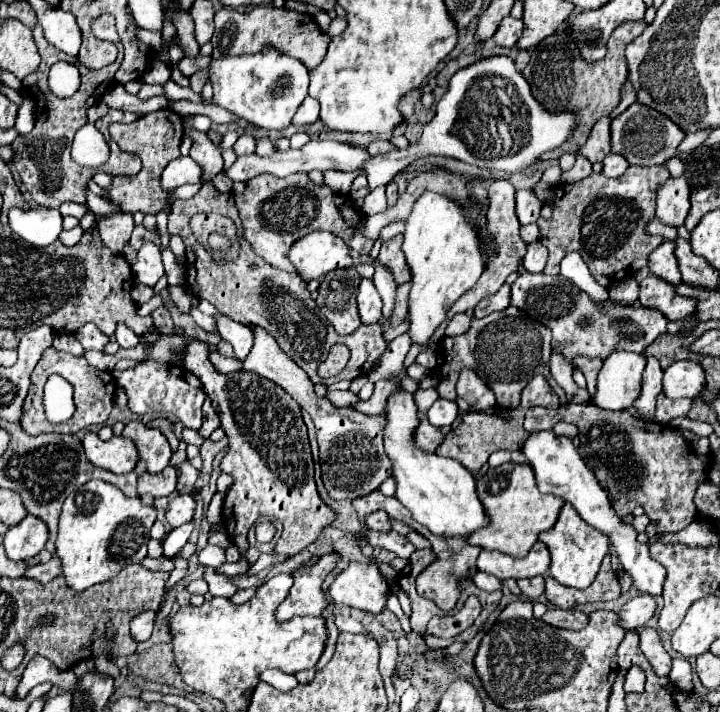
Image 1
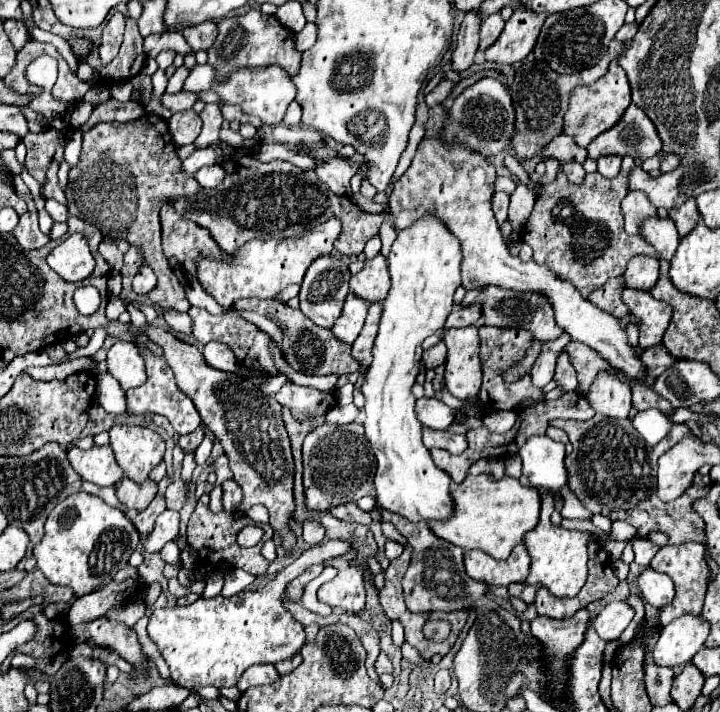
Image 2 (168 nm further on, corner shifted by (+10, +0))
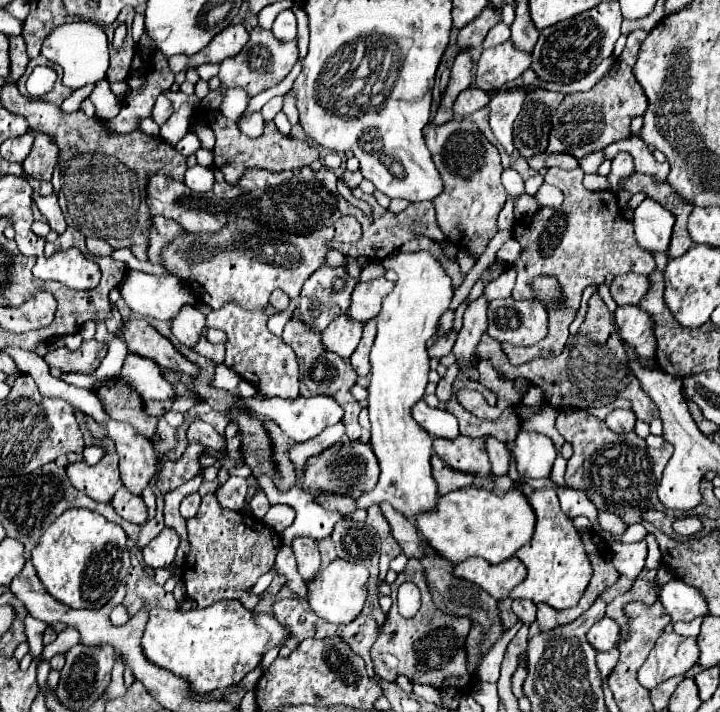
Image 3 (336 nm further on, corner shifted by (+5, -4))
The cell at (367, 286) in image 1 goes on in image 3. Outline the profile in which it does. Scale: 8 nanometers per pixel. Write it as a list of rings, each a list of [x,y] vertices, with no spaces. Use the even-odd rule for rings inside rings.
[[[343,314],[331,322],[327,330],[323,330],[323,346],[343,358],[349,358],[361,340],[361,332],[363,322],[353,320],[349,314]]]

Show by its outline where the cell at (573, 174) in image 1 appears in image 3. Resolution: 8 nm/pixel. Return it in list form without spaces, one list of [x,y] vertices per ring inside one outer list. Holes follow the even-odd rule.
[[[587,174],[583,178],[583,186],[587,186],[587,190],[605,190],[609,188],[609,180],[601,174]]]

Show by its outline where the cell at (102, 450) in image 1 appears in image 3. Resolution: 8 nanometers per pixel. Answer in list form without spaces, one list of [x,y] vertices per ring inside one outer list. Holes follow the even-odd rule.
[[[107,452],[95,466],[75,462],[67,466],[67,476],[77,490],[87,492],[87,496],[97,502],[111,502],[115,492],[123,486],[117,460],[119,458],[115,452]]]

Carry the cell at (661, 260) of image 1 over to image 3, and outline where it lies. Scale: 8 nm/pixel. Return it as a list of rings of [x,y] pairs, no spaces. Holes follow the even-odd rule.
[[[621,274],[611,282],[611,296],[621,304],[639,304],[639,300],[649,292],[649,276],[647,274]]]

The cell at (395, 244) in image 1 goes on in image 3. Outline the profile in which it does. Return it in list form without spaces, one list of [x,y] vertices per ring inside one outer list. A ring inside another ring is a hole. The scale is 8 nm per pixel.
[[[383,276],[369,280],[369,282],[359,282],[353,290],[351,306],[349,306],[347,314],[359,322],[367,322],[367,320],[375,318],[381,310],[383,298],[393,290],[393,286],[395,284]]]

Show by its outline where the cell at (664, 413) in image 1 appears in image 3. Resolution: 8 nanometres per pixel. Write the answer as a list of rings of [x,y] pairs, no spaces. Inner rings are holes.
[[[595,292],[589,298],[587,316],[581,324],[579,332],[575,336],[569,336],[567,350],[563,350],[561,356],[555,356],[551,360],[529,360],[521,366],[511,366],[509,356],[503,354],[501,342],[491,338],[489,334],[483,334],[483,342],[479,342],[479,358],[491,358],[495,370],[501,370],[507,380],[523,376],[531,380],[535,386],[543,388],[547,394],[547,402],[555,408],[585,408],[585,406],[605,406],[613,402],[617,396],[627,398],[631,402],[631,408],[637,416],[637,420],[651,422],[659,416],[657,406],[643,394],[639,380],[635,374],[631,374],[627,366],[627,354],[623,350],[621,338],[611,324],[611,314],[601,300],[601,296]]]

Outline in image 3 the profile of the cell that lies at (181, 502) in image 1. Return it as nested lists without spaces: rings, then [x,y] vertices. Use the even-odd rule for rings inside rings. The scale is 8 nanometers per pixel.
[[[163,528],[159,536],[155,536],[143,550],[143,560],[151,568],[169,566],[179,548],[179,534],[173,528]]]

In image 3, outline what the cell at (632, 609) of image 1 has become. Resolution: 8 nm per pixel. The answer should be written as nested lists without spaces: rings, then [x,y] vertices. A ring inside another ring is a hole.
[[[605,616],[605,618],[601,618],[599,622],[595,622],[591,626],[591,630],[587,632],[587,640],[595,646],[595,650],[605,652],[605,650],[611,650],[611,648],[617,646],[619,632],[621,632],[619,622]]]

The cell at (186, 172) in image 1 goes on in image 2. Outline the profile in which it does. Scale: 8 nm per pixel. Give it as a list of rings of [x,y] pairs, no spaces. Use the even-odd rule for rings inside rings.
[[[200,148],[200,150],[196,150],[190,158],[184,160],[184,170],[186,170],[188,174],[194,174],[194,170],[198,170],[198,168],[202,168],[202,166],[206,166],[206,164],[214,164],[214,162],[216,162],[216,152],[214,152],[214,148]]]

